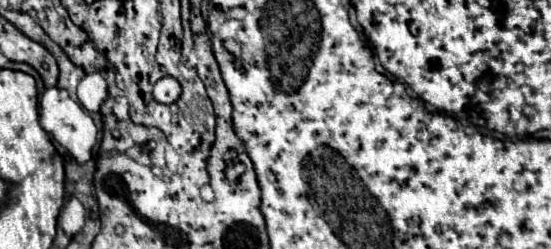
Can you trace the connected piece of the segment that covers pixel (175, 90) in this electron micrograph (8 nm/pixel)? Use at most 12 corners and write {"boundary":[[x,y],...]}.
{"boundary":[[171,76],[157,80],[153,98],[173,104],[181,96],[181,84]]}

